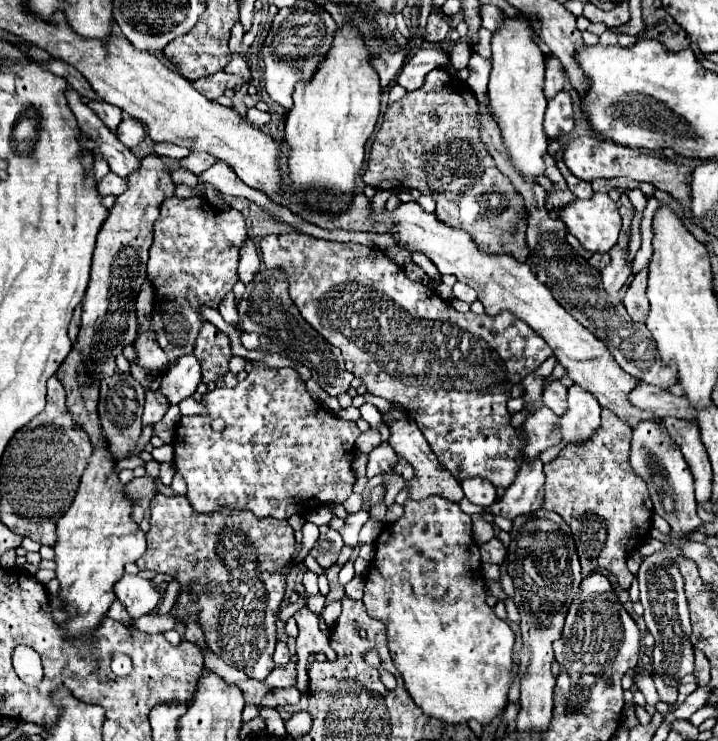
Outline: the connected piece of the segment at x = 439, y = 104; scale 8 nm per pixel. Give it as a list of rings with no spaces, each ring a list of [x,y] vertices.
[[[444,69],[428,73],[424,87],[406,93],[400,101],[386,109],[384,123],[374,137],[368,165],[362,173],[362,181],[374,189],[418,189],[422,195],[430,195],[436,201],[436,215],[450,227],[464,229],[472,235],[474,243],[486,253],[512,253],[518,261],[526,261],[530,251],[526,249],[526,221],[518,225],[512,235],[512,225],[518,219],[518,205],[524,205],[522,195],[514,189],[510,179],[496,167],[490,151],[480,139],[480,109],[470,87]]]

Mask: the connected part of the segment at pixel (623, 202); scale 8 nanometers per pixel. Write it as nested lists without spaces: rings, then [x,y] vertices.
[[[622,193],[622,197],[618,199],[618,209],[620,209],[620,215],[622,215],[622,231],[626,231],[630,235],[630,223],[632,223],[632,217],[634,217],[634,209],[632,209],[632,203],[630,203],[626,193]]]

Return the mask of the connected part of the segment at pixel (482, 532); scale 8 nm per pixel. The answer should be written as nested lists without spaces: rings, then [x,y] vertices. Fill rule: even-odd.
[[[474,515],[476,519],[472,519],[472,525],[474,525],[474,533],[476,533],[476,543],[478,545],[482,545],[482,543],[486,543],[486,541],[490,541],[492,537],[494,537],[494,529],[492,529],[492,525],[488,523],[488,521],[484,521],[484,517],[482,515]]]

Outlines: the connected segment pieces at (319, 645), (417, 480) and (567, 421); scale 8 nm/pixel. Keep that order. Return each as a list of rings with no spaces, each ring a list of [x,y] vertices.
[[[296,611],[294,619],[300,629],[300,635],[296,639],[296,647],[298,647],[296,686],[302,694],[305,694],[309,685],[308,657],[314,653],[324,653],[328,659],[334,659],[334,651],[328,643],[328,637],[322,635],[316,615],[312,615],[310,611]]]
[[[404,419],[404,421],[394,421],[390,425],[390,431],[392,431],[392,437],[390,437],[390,445],[394,447],[394,451],[404,457],[416,471],[416,477],[406,485],[402,483],[402,489],[408,489],[410,497],[412,499],[426,499],[426,497],[432,497],[432,495],[440,495],[440,497],[446,497],[454,503],[460,503],[464,499],[464,493],[462,493],[462,487],[458,481],[454,481],[452,473],[446,473],[446,469],[442,469],[442,465],[438,463],[438,459],[434,457],[428,441],[422,437],[420,429],[416,427],[414,421],[410,419]]]
[[[580,385],[568,389],[568,413],[560,417],[560,447],[580,445],[590,439],[600,425],[600,405],[592,393]]]

